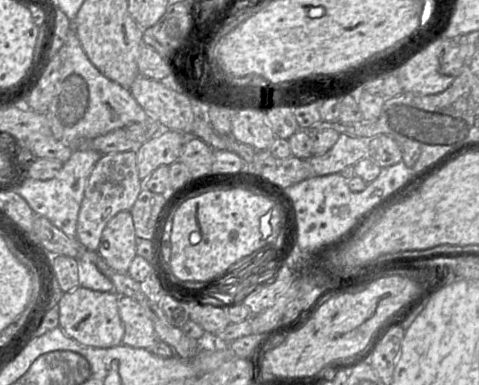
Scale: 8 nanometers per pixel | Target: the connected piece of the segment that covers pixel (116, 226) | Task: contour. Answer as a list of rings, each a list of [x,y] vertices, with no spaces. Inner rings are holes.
[[[130,211],[117,213],[107,223],[97,252],[111,269],[119,273],[128,272],[137,255],[136,234]]]

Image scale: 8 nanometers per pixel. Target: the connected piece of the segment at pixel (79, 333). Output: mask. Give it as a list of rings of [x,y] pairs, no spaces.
[[[78,286],[63,293],[58,306],[59,327],[80,344],[97,348],[111,348],[122,344],[124,326],[119,314],[119,296],[114,291],[101,292]]]

